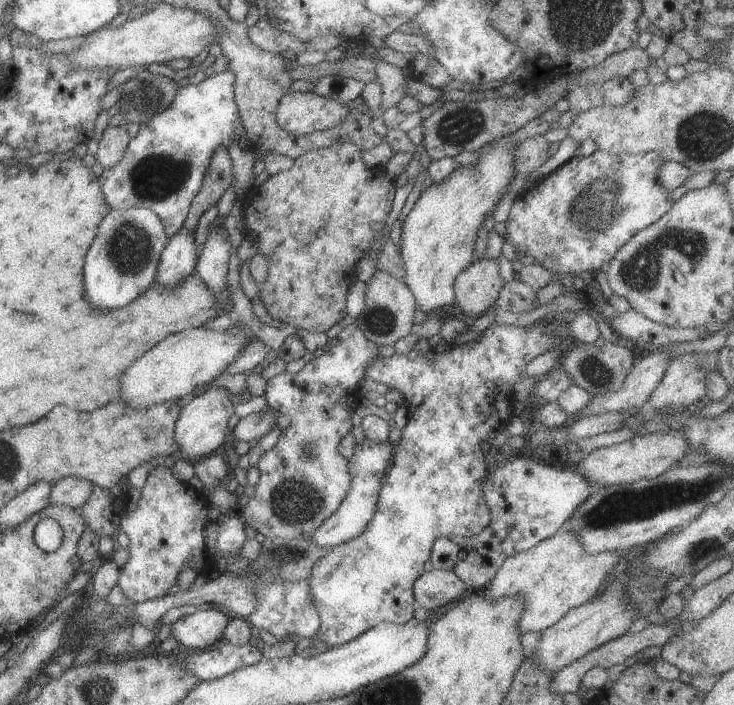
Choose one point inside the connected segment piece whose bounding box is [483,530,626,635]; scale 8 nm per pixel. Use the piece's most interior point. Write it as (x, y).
(556, 576)

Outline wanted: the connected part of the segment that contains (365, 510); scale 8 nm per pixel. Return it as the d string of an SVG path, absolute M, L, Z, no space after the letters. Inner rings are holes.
M366 437L362 442L356 444L356 450L350 460L349 474L351 477L350 491L346 494L344 501L332 516L328 516L320 528L314 530L314 534L308 538L312 544L316 544L318 548L332 549L336 546L350 542L360 536L367 528L368 522L374 518L376 514L376 504L378 504L378 494L380 488L384 484L384 480L390 466L392 466L392 458L394 457L393 444L386 442L371 442Z

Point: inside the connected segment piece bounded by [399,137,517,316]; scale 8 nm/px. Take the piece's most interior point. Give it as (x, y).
(438, 239)

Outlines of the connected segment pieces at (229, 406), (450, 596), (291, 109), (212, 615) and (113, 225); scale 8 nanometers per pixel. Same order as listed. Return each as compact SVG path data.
M211 388L200 396L196 395L190 404L183 406L174 428L174 440L176 446L180 448L178 453L181 458L195 463L223 446L225 434L228 432L228 420L235 414L230 394L226 388Z
M433 569L416 578L413 592L416 605L433 611L452 601L459 601L468 592L467 585L450 570Z
M289 90L279 101L279 128L296 135L338 128L353 111L351 106L312 92Z
M208 608L180 618L171 626L172 636L181 647L202 650L224 638L230 616L216 608Z
M145 207L112 209L98 224L98 234L86 256L84 286L92 306L114 310L142 296L156 281L160 256L168 242L162 220L152 210Z

